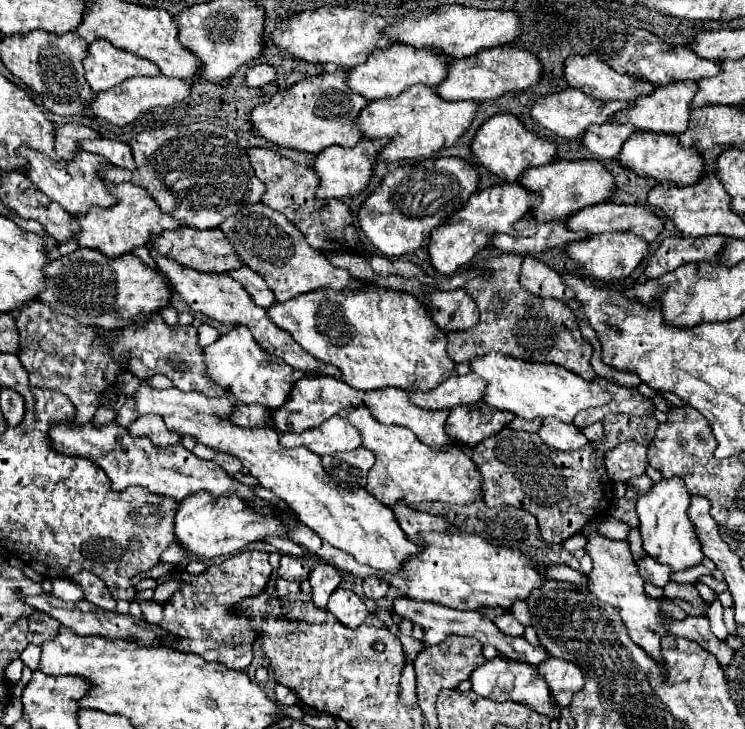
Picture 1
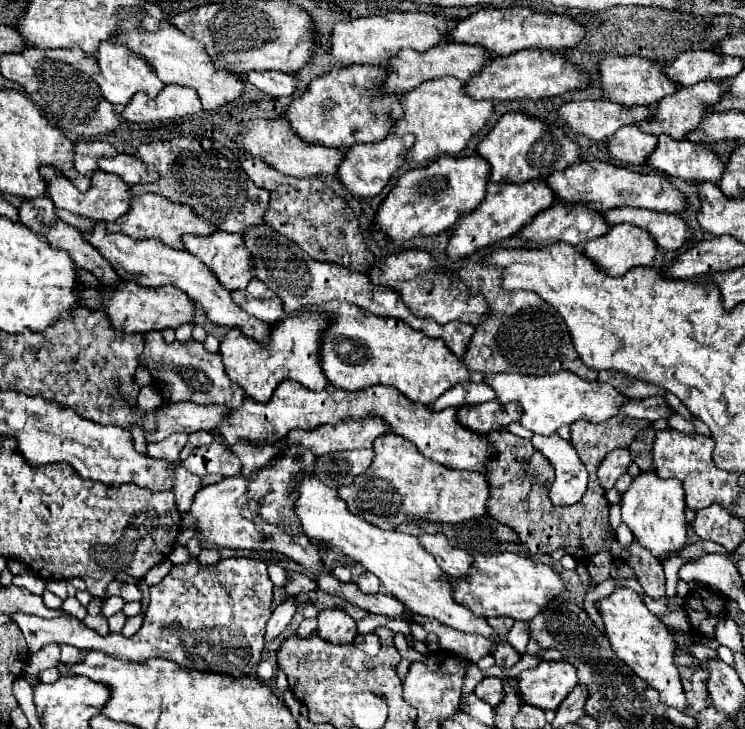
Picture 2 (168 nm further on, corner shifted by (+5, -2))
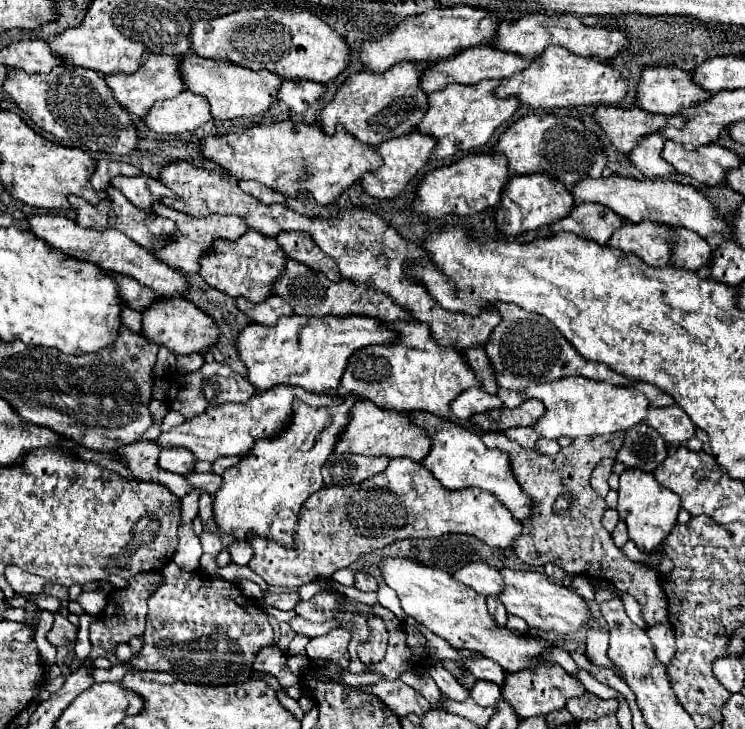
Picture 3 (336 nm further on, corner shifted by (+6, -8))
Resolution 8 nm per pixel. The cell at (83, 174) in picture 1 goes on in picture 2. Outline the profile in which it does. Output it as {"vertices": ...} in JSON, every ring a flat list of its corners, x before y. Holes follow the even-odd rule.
{"vertices":[[50,165,42,167,42,177,46,177,46,187,48,187,48,195,54,201,54,205,58,209,66,209,72,211,76,215,82,217,90,217,96,221,116,221,120,215,124,215,130,207,130,193,128,193,128,185,120,179,114,177,112,173,102,173,100,169,92,173,90,177,90,189,86,193,80,193,70,179,62,177,56,169,50,169]]}

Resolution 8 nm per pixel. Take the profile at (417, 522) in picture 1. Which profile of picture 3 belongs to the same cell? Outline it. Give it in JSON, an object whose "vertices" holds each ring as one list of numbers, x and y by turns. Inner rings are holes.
{"vertices":[[469,563,461,571,457,571,453,577,481,595,501,595,505,587,501,573,493,567,487,567,485,563]]}

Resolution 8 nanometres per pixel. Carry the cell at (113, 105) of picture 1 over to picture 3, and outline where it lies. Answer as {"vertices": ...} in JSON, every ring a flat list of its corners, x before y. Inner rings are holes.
{"vertices":[[183,91,175,99,157,101,145,115,145,123,149,125,149,129,165,135,193,131,211,119,213,117,209,101,193,91]]}

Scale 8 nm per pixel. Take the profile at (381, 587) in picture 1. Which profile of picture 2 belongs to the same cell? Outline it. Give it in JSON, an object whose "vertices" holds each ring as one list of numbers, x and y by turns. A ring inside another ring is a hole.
{"vertices":[[362,573,358,579,358,587,362,593,378,593,380,591,380,579,374,577,372,573]]}

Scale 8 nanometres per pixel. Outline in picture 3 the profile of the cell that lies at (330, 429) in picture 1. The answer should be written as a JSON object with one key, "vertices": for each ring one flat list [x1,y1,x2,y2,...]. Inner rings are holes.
{"vertices":[[369,399,357,401,357,405,351,411,351,421,345,429,345,433,339,437,335,445,335,453,359,453,359,455,371,455,371,457,409,457,413,461,425,459,431,447,431,437,427,431,417,427,411,419,411,413,403,411,387,411,371,403]]}

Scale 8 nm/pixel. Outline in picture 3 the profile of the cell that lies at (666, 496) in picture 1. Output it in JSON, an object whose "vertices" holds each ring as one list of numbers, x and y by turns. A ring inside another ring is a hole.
{"vertices":[[629,467,619,475,619,517,627,523,629,539,635,541,637,547,645,551,653,551,661,545,661,541,669,535,669,531,677,525,677,513,681,509,681,499,673,491,661,487,653,473,637,471,637,467]]}

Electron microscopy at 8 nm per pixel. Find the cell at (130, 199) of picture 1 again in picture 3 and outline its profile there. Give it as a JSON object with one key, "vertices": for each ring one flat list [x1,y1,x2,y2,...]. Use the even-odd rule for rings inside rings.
{"vertices":[[155,203,153,211,158,215,172,219,176,223,177,233,173,235,173,239,159,251,155,251,155,257,159,261,165,261,167,265,181,269,185,273,199,273,199,257,205,255,207,251,213,251,213,243,217,239,225,239,225,241,235,241,237,237,241,237,247,231,247,223,245,219,239,219,237,215,209,215,209,217,191,217,185,213,178,212,165,206,162,203]]}

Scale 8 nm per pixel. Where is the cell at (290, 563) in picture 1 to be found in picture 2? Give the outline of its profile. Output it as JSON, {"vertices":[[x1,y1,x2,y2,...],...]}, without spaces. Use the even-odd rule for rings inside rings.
{"vertices":[[286,571,290,575,290,581,286,583,286,591,290,595,300,595,300,593,308,593,312,591,316,585,314,585,314,579,310,579,308,575,300,573,300,571]]}

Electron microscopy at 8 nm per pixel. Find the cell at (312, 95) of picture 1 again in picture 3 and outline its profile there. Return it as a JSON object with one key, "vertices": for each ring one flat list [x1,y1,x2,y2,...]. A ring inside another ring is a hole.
{"vertices":[[397,63,385,73,353,73,337,91,335,99,321,111,317,119,319,125,329,135,335,133,337,125,343,125,351,135,375,147,383,141,411,133,429,109,429,97,421,89,421,75,429,67,431,63]]}

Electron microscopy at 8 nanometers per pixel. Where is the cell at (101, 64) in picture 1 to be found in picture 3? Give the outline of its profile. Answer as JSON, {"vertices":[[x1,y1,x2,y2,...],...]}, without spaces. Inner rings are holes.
{"vertices":[[145,55,139,71,131,75,107,75,105,81,121,107,125,107,129,113,137,117,143,117,149,111,149,107,153,107,155,101,173,99,187,89,179,73,179,61,181,61,181,55,177,57,175,55]]}

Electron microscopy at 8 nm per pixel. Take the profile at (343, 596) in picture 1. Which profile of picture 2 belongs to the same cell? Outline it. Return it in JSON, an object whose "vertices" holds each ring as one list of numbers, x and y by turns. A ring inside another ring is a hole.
{"vertices":[[324,607,318,613,318,633,330,643,350,643,358,631,356,621,344,609]]}

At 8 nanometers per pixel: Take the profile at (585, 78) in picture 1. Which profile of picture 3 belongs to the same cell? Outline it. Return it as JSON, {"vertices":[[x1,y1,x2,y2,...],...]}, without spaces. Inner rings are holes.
{"vertices":[[669,65,667,67,645,67,637,89,639,89,637,101,641,109,649,113,663,113,663,115,679,115,681,109,689,109,697,103,711,99,711,93,703,91,697,83,693,83,691,73,683,71,681,67,669,67]]}

